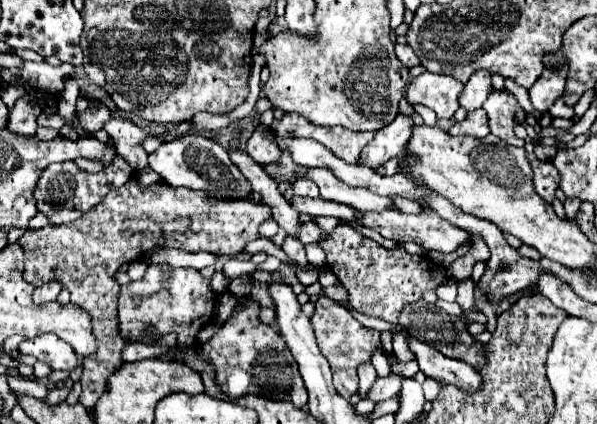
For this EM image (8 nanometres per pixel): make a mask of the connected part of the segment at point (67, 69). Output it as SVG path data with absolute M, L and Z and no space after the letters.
M24 61L22 79L33 88L58 96L64 88L63 75L71 75L71 71L73 66L68 63L54 67L45 62Z

